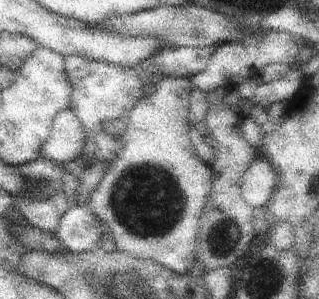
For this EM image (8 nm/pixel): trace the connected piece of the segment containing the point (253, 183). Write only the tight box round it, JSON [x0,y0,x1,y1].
[240,157,278,211]

